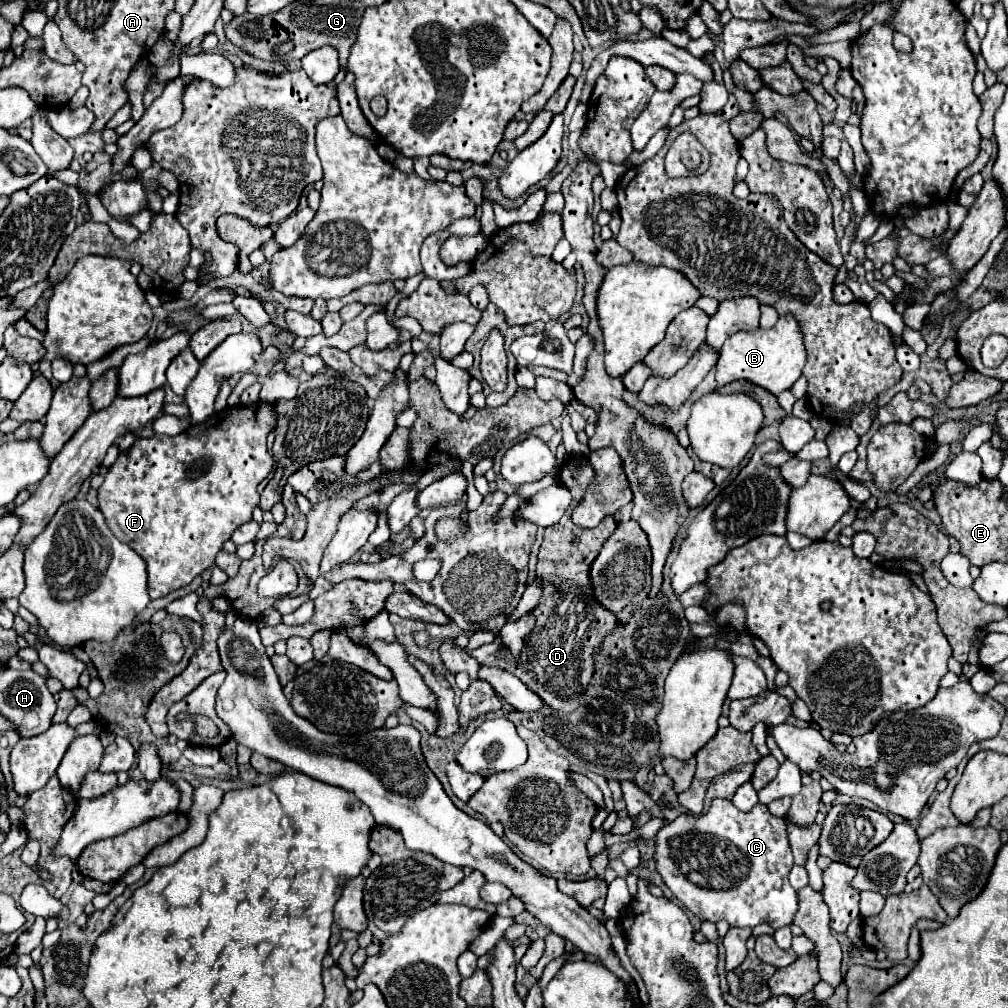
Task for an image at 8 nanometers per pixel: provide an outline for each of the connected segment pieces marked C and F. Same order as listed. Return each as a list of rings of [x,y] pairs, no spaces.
[[[712,800],[712,806],[706,814],[680,814],[656,834],[656,866],[660,876],[678,902],[694,912],[700,920],[726,920],[730,926],[748,928],[764,922],[772,928],[792,924],[794,914],[798,912],[798,896],[788,882],[792,864],[794,860],[784,820],[772,816],[764,804],[756,804],[756,808],[750,812],[740,812],[730,800]]]
[[[256,402],[256,404],[236,404],[236,406],[228,406],[226,410],[222,412],[214,412],[204,424],[196,424],[196,426],[190,426],[188,430],[184,430],[182,434],[178,436],[160,436],[160,434],[154,434],[150,438],[136,438],[134,446],[130,448],[130,452],[122,452],[118,456],[118,460],[112,464],[112,468],[108,470],[108,474],[104,476],[104,484],[98,488],[98,498],[100,498],[100,512],[104,514],[106,518],[106,524],[108,528],[112,530],[112,534],[122,542],[122,544],[128,544],[132,546],[132,550],[136,554],[140,554],[146,562],[146,570],[148,570],[148,594],[150,598],[162,598],[186,584],[190,584],[198,574],[202,574],[206,568],[210,568],[214,564],[214,558],[216,554],[220,552],[222,544],[226,540],[230,540],[232,532],[244,524],[246,520],[252,520],[252,510],[258,506],[258,500],[260,500],[260,494],[258,494],[258,484],[272,472],[272,466],[274,466],[274,460],[272,456],[268,454],[266,450],[266,436],[276,428],[276,410],[274,406],[266,404],[266,402]]]

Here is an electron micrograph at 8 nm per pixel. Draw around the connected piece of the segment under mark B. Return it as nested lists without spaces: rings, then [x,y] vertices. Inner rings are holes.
[[[782,316],[770,330],[758,328],[754,332],[736,332],[724,342],[720,358],[716,362],[716,386],[724,386],[736,380],[748,380],[778,396],[800,378],[804,364],[806,350],[800,326],[792,316]]]

